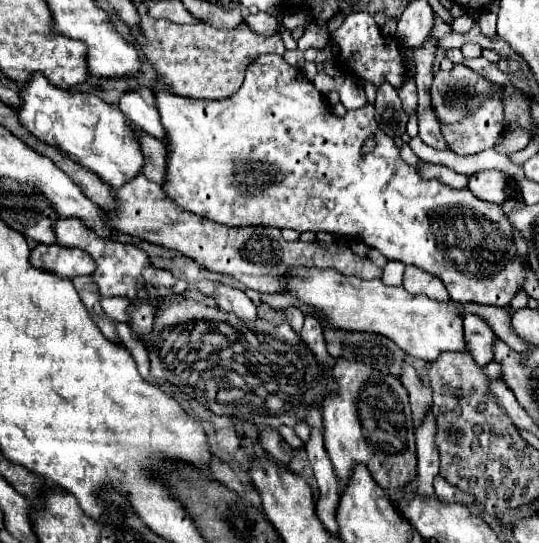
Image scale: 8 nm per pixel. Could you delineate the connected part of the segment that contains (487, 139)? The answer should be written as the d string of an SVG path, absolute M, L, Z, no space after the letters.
M495 92L491 98L485 100L483 106L479 106L479 110L473 116L465 118L465 126L445 126L445 124L441 124L441 128L443 128L445 140L449 144L449 150L467 156L467 154L479 154L487 148L493 148L497 136L501 134L501 124L503 124L503 108L501 108L501 102L497 98L497 92Z

